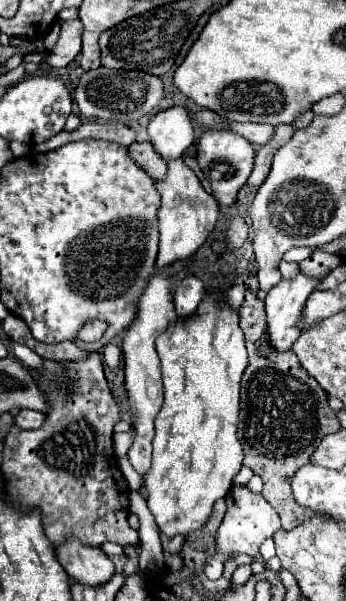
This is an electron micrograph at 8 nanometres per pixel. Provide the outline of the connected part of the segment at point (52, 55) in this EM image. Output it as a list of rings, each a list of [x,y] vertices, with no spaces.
[[[73,18],[61,22],[61,36],[57,44],[45,54],[45,62],[53,68],[67,68],[81,50],[81,20]]]

